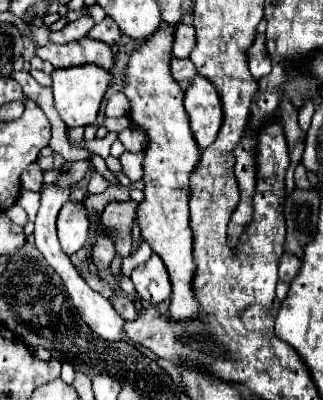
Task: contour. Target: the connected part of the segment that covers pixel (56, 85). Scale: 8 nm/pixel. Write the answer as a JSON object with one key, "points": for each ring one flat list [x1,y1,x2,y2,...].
{"points":[[79,65,79,67,71,67,71,69,55,69,51,73,53,77,53,101,55,101,55,109,59,113,59,117,63,119,63,123,71,129,71,127,79,127,79,125,93,125,101,99,107,91,109,85,109,73,95,67,95,65]]}

